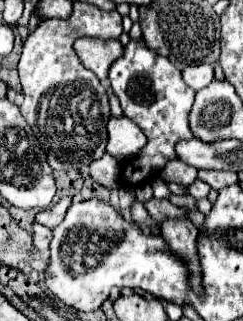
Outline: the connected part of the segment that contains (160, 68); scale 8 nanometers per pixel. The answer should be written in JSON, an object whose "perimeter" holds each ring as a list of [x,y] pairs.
{"perimeter":[[[130,40],[118,64],[112,64],[110,68],[110,84],[120,100],[124,116],[130,118],[134,124],[138,124],[144,136],[148,138],[146,146],[134,158],[124,162],[120,178],[140,178],[140,182],[152,180],[162,172],[162,168],[170,160],[178,158],[174,150],[176,144],[194,138],[188,126],[194,90],[186,86],[180,70],[170,60],[154,54],[154,50],[150,50],[144,44],[144,40]]]}

